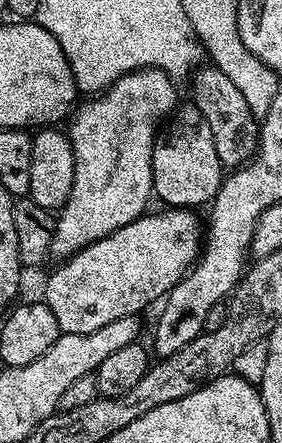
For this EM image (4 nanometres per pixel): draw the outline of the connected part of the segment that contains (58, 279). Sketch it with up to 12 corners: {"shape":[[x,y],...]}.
{"shape":[[148,211],[51,272],[62,334],[139,316],[195,267],[205,228]]}

